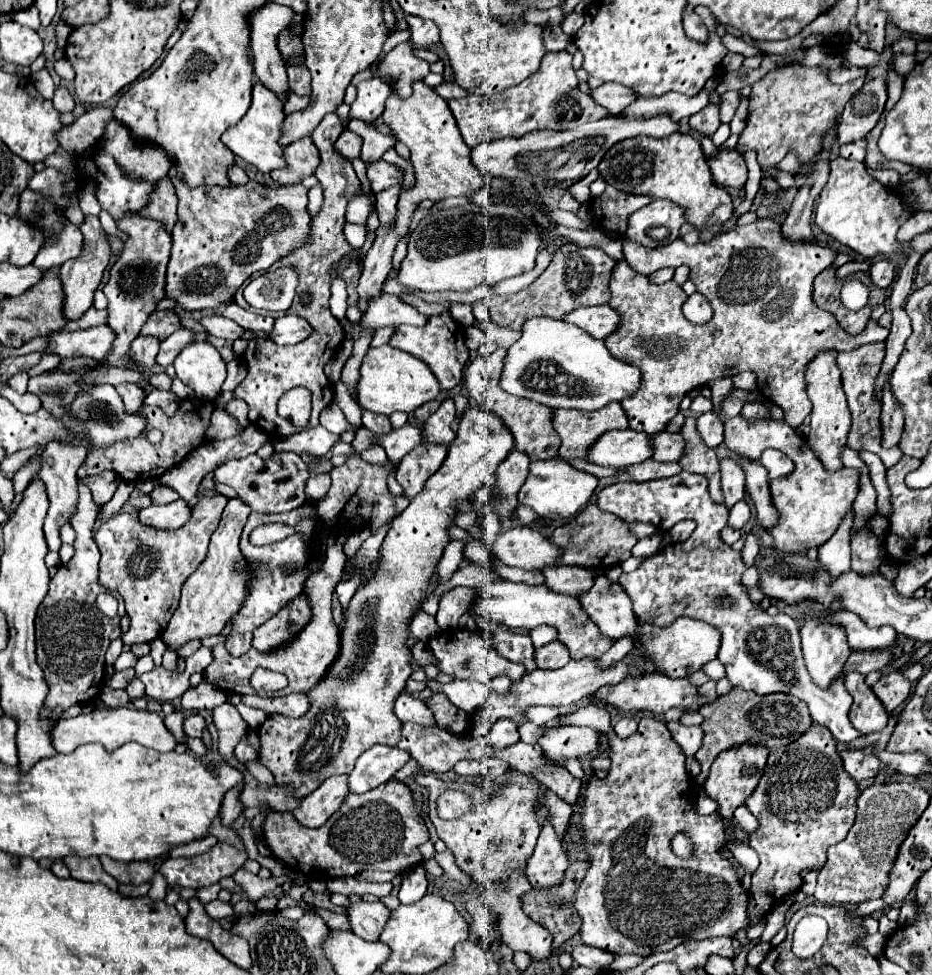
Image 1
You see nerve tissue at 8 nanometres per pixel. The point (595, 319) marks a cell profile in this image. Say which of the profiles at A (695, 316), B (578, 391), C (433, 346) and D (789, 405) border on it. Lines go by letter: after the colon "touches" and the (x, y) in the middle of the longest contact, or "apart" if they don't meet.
A: apart
B: touches (583, 329)
C: apart
D: touches (619, 320)

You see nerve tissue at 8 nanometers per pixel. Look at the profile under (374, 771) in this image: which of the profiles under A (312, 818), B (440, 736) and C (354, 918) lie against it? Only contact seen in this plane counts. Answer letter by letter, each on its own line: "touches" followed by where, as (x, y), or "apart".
A: touches (347, 784)
B: touches (404, 751)
C: apart

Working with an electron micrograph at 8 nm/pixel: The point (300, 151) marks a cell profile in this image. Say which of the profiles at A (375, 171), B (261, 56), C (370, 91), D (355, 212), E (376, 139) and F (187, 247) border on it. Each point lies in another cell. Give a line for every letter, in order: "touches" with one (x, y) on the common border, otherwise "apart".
A: apart
B: apart
C: apart
D: apart
E: apart
F: touches (287, 183)

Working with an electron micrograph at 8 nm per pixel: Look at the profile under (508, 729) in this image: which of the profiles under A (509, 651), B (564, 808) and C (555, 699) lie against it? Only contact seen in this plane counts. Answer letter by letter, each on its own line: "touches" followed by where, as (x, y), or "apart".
A: apart
B: apart
C: touches (504, 719)

